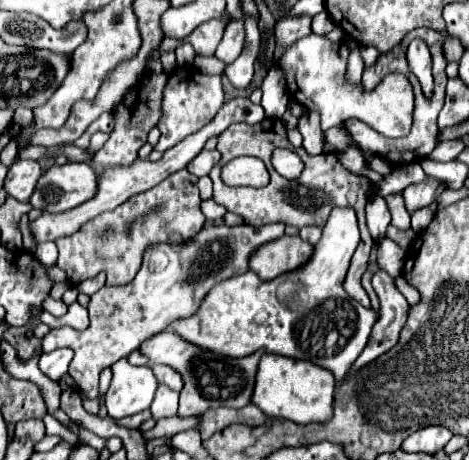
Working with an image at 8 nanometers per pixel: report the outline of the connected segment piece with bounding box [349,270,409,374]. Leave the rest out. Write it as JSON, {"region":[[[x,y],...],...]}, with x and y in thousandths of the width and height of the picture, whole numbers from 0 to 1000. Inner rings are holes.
{"region":[[[821,587],[800,591],[795,622],[812,652],[808,696],[800,700],[787,743],[783,743],[778,761],[770,765],[770,774],[757,783],[744,813],[753,813],[761,800],[774,800],[787,787],[795,787],[808,770],[821,770],[829,757],[838,757],[838,748],[846,748],[855,713],[864,709],[864,696],[868,696],[872,657],[846,630],[842,609]]]}

